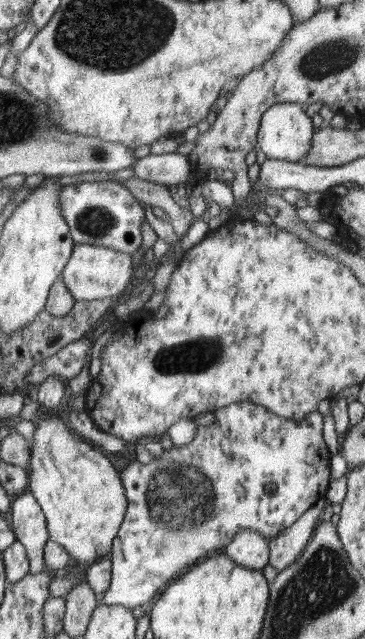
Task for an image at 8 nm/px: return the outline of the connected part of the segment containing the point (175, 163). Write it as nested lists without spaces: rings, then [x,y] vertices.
[[[178,152],[160,155],[150,153],[134,161],[131,168],[138,179],[169,186],[187,182],[190,173],[188,156]]]

